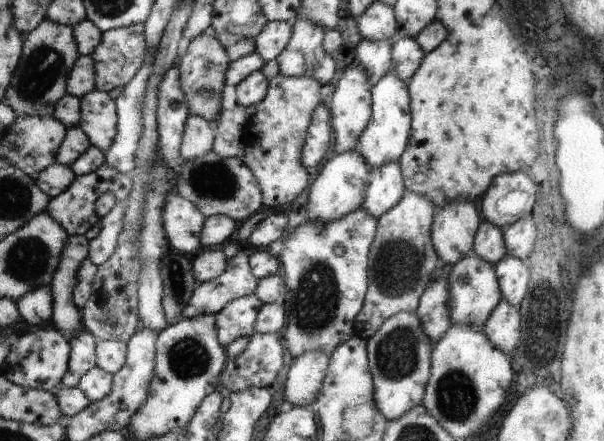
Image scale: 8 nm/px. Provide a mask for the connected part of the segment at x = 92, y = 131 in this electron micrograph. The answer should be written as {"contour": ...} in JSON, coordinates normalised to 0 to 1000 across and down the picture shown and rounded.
{"contour":[[[157,202],[136,222],[136,281],[152,327],[175,351],[197,313],[195,231],[179,209]]]}

